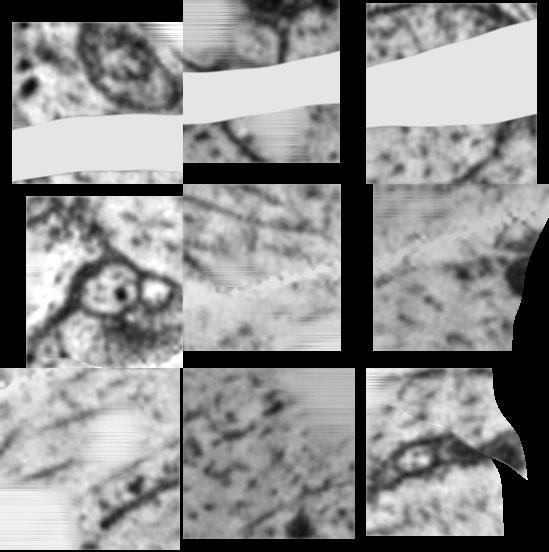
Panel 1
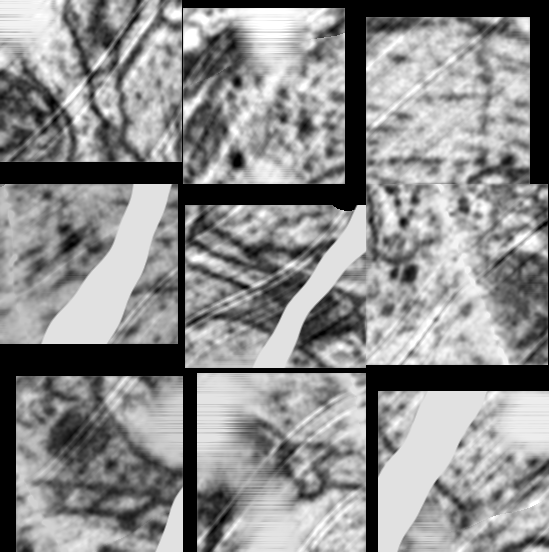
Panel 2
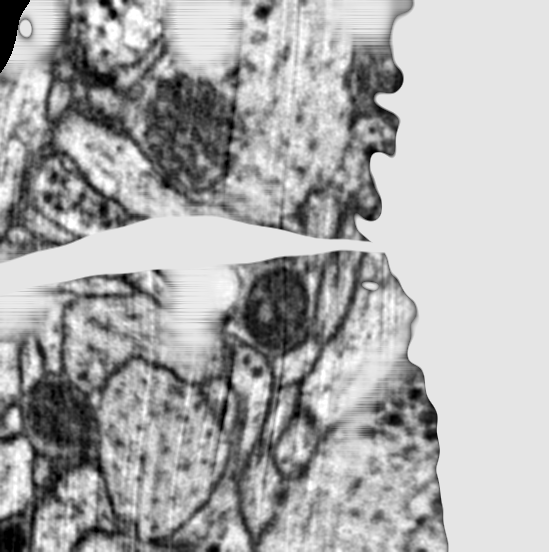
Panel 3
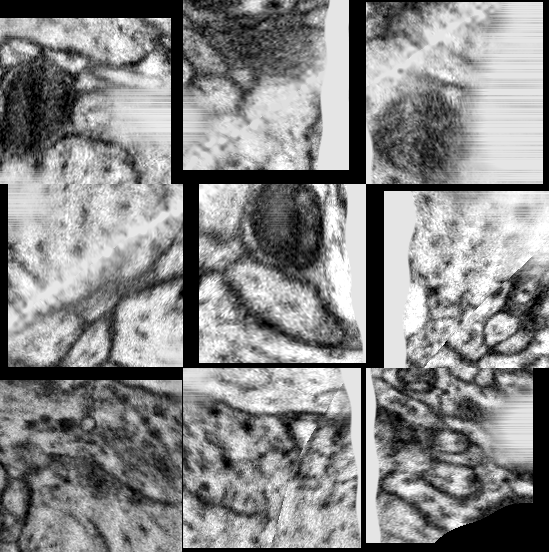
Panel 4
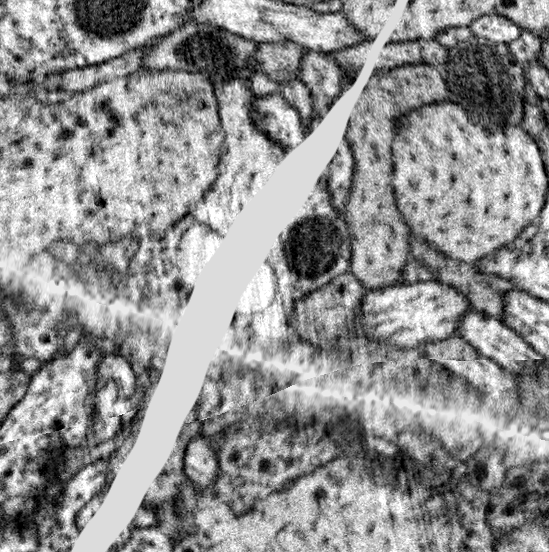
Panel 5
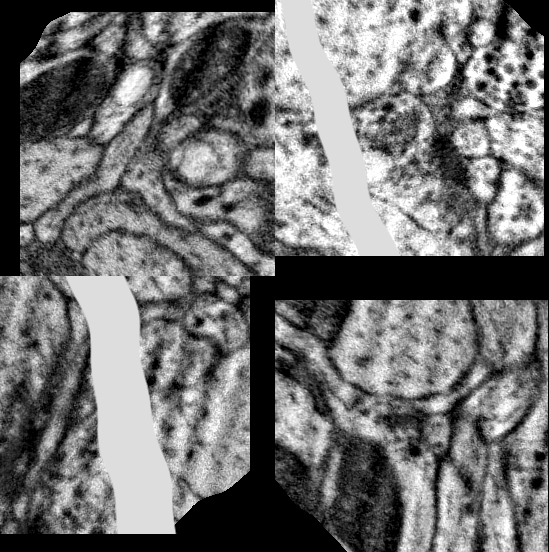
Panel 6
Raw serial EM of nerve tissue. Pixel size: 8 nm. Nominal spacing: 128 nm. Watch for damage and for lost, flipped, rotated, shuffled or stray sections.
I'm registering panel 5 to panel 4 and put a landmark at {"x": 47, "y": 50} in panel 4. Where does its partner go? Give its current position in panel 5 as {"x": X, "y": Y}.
{"x": 467, "y": 22}

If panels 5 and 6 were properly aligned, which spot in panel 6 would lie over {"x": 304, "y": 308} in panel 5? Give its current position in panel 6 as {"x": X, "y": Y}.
{"x": 311, "y": 238}

